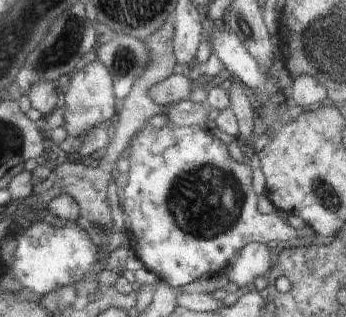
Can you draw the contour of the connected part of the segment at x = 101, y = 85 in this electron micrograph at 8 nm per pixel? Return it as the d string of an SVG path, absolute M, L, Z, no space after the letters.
M91 61L90 63L84 64L82 67L78 68L70 78L69 88L65 92L65 96L62 99L63 108L63 119L65 119L65 124L62 125L67 132L69 137L77 137L77 135L83 135L91 131L97 125L107 125L109 122L115 118L115 98L116 95L113 91L113 79L111 79L111 74L107 71L107 67L101 63L101 61Z

